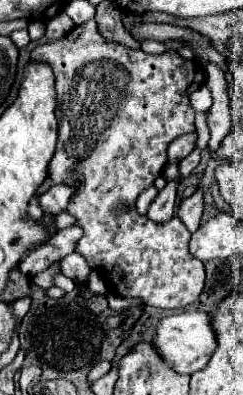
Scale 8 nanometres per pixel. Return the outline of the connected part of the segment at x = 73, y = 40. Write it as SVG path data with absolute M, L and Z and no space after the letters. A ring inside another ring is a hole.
M89 19L87 23L83 25L77 25L73 27L65 37L61 37L59 41L53 41L53 43L45 43L45 45L39 45L33 49L31 53L31 59L35 61L45 61L51 65L51 69L55 71L55 87L57 87L57 121L59 121L59 139L57 139L57 151L49 163L49 179L57 185L57 183L67 183L71 187L75 187L75 193L67 205L67 213L75 217L75 225L83 229L83 237L79 239L77 247L75 247L75 253L83 255L87 265L91 269L97 269L101 279L105 281L107 289L117 295L117 297L123 297L123 299L141 299L145 305L151 305L151 307L161 307L161 309L175 309L175 307L185 307L189 303L193 303L199 293L203 291L203 283L205 283L205 269L203 269L203 263L199 259L195 259L189 249L187 249L187 243L189 243L189 237L191 233L185 231L185 227L181 227L179 219L173 217L171 221L165 221L165 223L153 223L151 219L147 219L145 215L139 215L135 211L135 199L139 197L141 191L145 191L149 185L153 185L153 181L161 175L165 163L167 163L167 147L169 143L177 137L177 135L185 135L189 131L195 129L195 113L193 109L189 107L189 93L193 93L197 87L203 87L205 85L205 73L203 73L203 67L197 63L197 61L189 61L189 59L183 59L179 57L177 51L167 51L163 55L147 55L145 51L133 51L129 47L123 47L123 45L115 45L115 43L107 43L99 31L97 31L97 25L93 19ZM119 205L125 205L125 211L119 211L117 207Z

